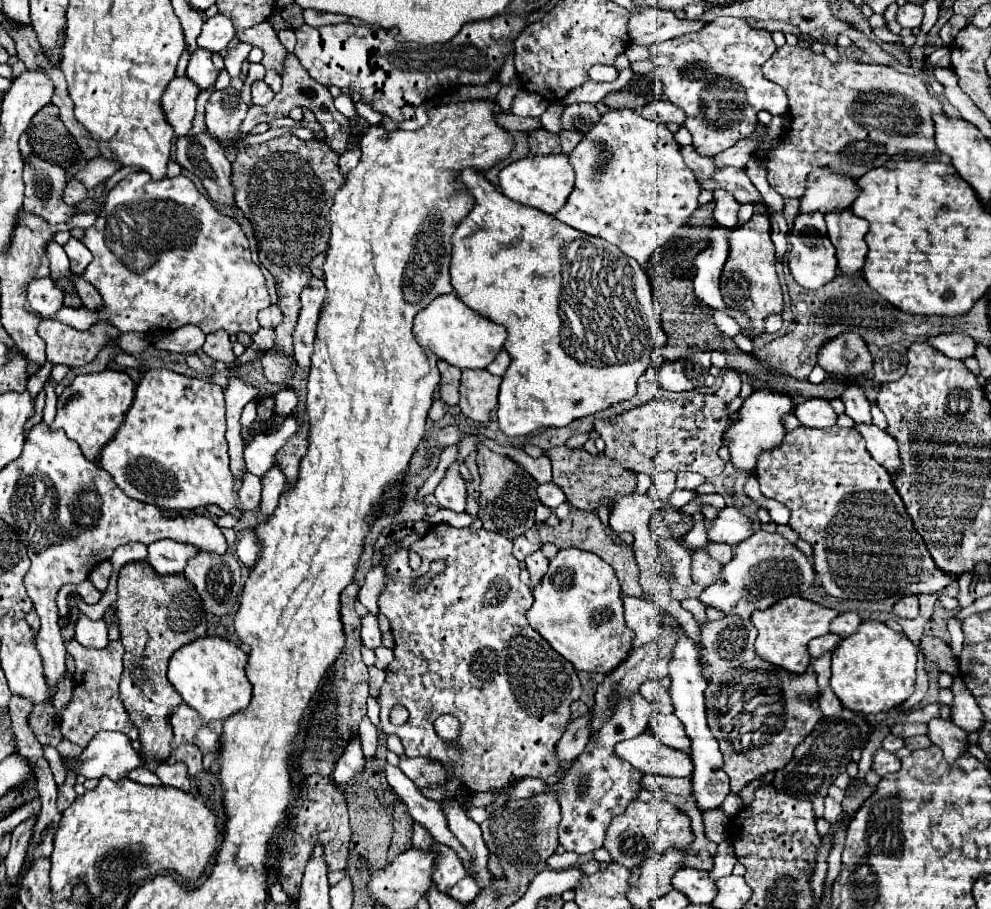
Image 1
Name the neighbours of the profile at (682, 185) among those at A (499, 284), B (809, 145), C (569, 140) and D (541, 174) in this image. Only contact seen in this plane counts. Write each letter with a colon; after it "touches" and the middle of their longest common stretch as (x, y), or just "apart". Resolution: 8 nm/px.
A: touches (602, 239)
B: apart
C: touches (576, 144)
D: touches (573, 185)

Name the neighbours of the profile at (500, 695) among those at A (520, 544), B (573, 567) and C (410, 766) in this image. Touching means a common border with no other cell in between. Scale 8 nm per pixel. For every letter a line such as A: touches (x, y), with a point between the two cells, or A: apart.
A: touches (512, 553)
B: touches (544, 638)
C: touches (430, 759)

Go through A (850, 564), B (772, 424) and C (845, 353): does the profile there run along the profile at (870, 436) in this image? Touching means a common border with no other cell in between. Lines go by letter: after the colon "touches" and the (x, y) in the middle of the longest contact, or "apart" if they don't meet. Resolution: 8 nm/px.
A: touches (870, 454)
B: apart
C: apart

